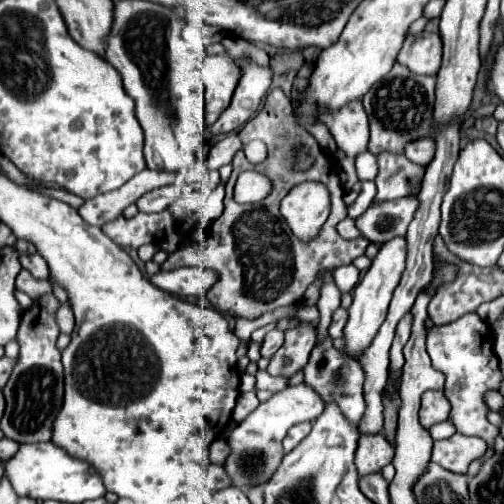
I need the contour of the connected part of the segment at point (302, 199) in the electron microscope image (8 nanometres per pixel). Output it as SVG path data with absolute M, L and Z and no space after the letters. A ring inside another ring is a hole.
M300 182L282 200L280 212L294 236L300 242L310 242L330 214L330 192L322 182Z

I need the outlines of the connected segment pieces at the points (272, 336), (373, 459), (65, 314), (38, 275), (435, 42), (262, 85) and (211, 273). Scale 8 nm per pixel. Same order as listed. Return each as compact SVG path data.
M274 328L274 330L270 330L270 332L266 334L266 338L264 338L264 342L262 342L260 354L262 354L264 358L270 358L282 344L284 344L284 332L278 330L278 328Z
M382 432L360 436L356 458L354 458L360 476L370 472L380 472L382 466L392 462L392 458L394 458L394 446L388 444Z
M62 304L58 310L56 310L56 322L58 322L58 328L62 334L70 334L72 328L74 328L74 314L70 310L70 304Z
M34 254L34 256L20 256L20 262L22 262L22 268L28 270L36 280L48 280L48 264L46 260L42 260L40 254Z
M420 32L408 34L396 62L410 68L414 74L434 76L442 64L442 40L438 34Z
M242 64L242 80L234 92L230 106L224 114L212 124L212 134L230 134L242 128L258 110L262 98L270 88L272 70L260 68L256 64Z
M186 266L186 268L178 268L170 272L160 270L150 280L160 290L184 298L184 296L204 296L216 284L218 274L212 268Z

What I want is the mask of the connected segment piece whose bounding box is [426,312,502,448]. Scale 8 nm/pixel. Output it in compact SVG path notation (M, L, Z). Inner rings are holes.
M474 312L444 326L432 326L426 330L426 352L432 358L432 366L446 376L444 394L452 404L450 420L456 424L458 432L466 436L482 436L492 448L500 430L486 420L488 406L482 396L490 388L500 388L502 372L498 368L498 356L494 354L494 336L490 326Z

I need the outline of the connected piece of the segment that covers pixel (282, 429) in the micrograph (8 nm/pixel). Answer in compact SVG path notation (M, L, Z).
M300 382L296 386L286 386L284 390L276 392L270 400L262 402L246 420L242 420L230 434L228 444L232 448L224 468L230 472L230 478L234 480L234 486L254 486L254 484L266 484L278 468L284 450L282 440L288 434L288 430L300 422L312 422L322 414L324 400L314 392L312 386L306 382Z

